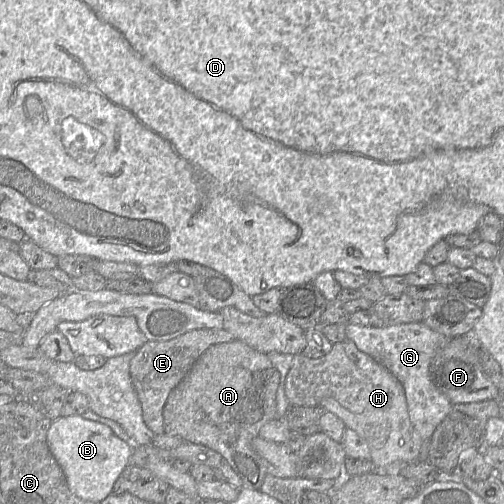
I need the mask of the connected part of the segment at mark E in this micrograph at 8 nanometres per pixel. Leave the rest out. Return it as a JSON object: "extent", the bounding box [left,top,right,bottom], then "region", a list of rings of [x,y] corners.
{"extent":[130,328,234,435],"region":[[[201,328],[166,341],[147,341],[130,361],[130,376],[142,406],[145,424],[154,435],[164,433],[163,410],[171,391],[183,380],[199,356],[211,345],[230,342],[234,336],[225,329]]]}

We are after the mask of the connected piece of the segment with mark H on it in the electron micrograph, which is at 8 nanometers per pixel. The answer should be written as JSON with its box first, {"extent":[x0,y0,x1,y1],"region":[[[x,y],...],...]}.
{"extent":[285,338,423,468],"region":[[[348,338],[334,343],[330,352],[320,358],[294,355],[286,376],[285,394],[290,406],[321,407],[338,416],[366,441],[376,468],[385,468],[395,461],[419,460],[423,439],[410,421],[402,384]]]}

